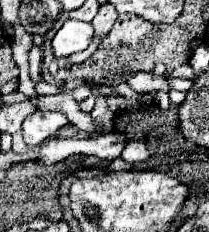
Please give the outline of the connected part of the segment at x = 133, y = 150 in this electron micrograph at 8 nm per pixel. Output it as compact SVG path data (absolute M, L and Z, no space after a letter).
M127 141L121 157L123 157L127 163L131 163L131 165L139 165L139 163L147 161L149 153L147 153L147 147L145 147L143 141Z

